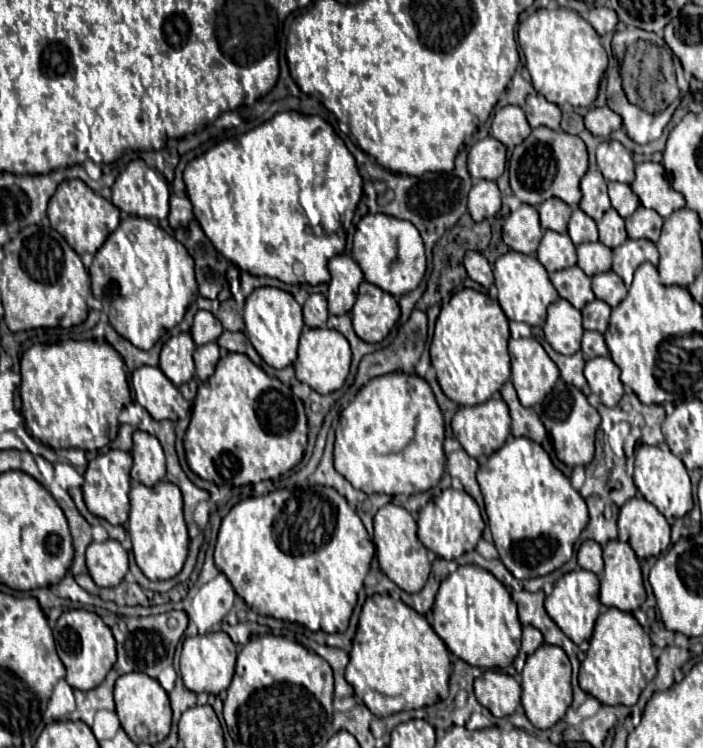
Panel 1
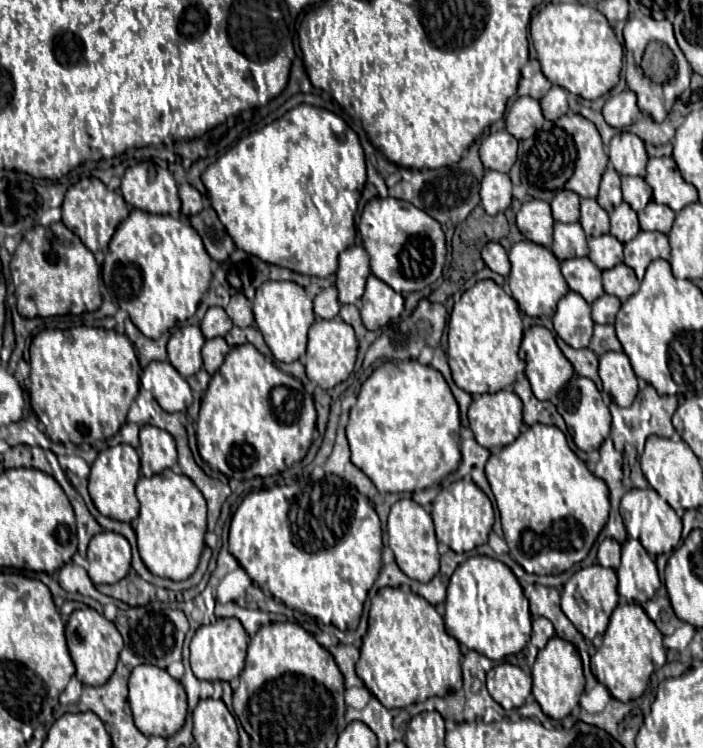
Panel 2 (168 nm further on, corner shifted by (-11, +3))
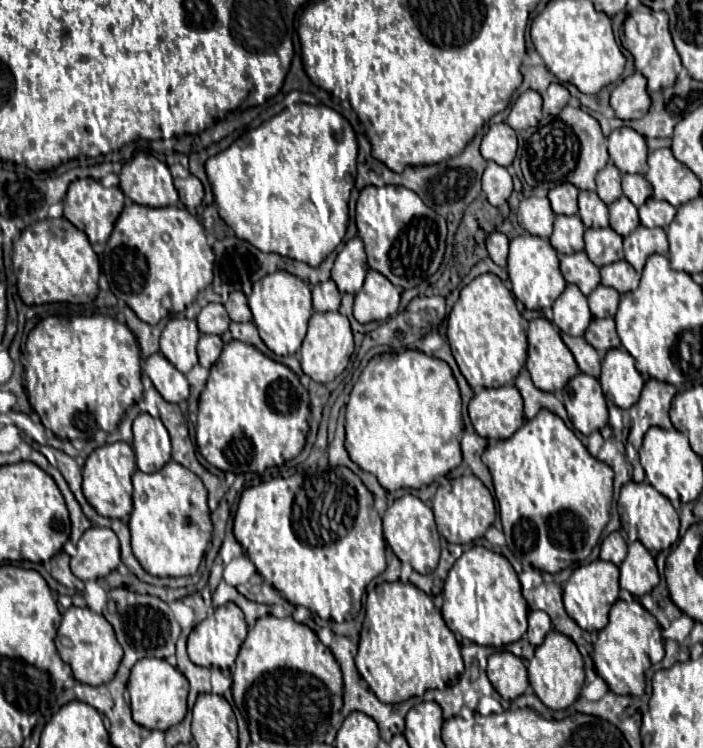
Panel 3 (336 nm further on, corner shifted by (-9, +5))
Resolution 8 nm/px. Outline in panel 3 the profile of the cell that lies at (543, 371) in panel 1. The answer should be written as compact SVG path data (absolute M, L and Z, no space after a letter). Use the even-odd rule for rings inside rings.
M534 318L528 326L528 362L526 368L534 380L536 388L542 388L544 392L560 392L566 382L578 374L578 364L572 356L572 352L566 348L566 344L560 338L560 332L554 328L552 322L546 318Z

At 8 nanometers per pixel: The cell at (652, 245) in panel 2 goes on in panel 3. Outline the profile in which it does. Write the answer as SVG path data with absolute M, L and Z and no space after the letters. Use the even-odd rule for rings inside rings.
M638 226L624 238L626 260L634 266L636 272L642 272L646 258L650 254L666 254L669 249L667 234L663 228L646 228Z

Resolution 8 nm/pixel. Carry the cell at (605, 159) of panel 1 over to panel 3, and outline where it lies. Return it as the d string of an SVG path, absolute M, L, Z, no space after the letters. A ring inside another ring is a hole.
M624 126L608 136L608 152L622 174L646 174L648 148L644 136Z

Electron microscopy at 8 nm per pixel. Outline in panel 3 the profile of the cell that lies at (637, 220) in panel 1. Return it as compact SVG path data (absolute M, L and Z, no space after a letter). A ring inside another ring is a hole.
M648 198L640 208L640 222L646 228L666 228L676 214L676 208L672 204L666 204L664 200L656 200L656 198Z

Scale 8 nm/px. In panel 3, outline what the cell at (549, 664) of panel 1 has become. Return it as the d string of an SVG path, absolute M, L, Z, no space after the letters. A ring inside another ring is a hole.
M552 630L546 640L536 648L534 658L528 662L528 678L536 696L548 708L564 710L572 706L574 700L580 696L580 688L584 684L584 664L576 644L568 636L562 636L560 632Z

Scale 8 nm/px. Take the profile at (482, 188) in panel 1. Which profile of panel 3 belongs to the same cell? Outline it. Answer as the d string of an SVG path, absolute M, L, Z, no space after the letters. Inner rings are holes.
M488 162L482 176L482 190L492 206L502 206L512 194L512 176L510 172L494 162Z

